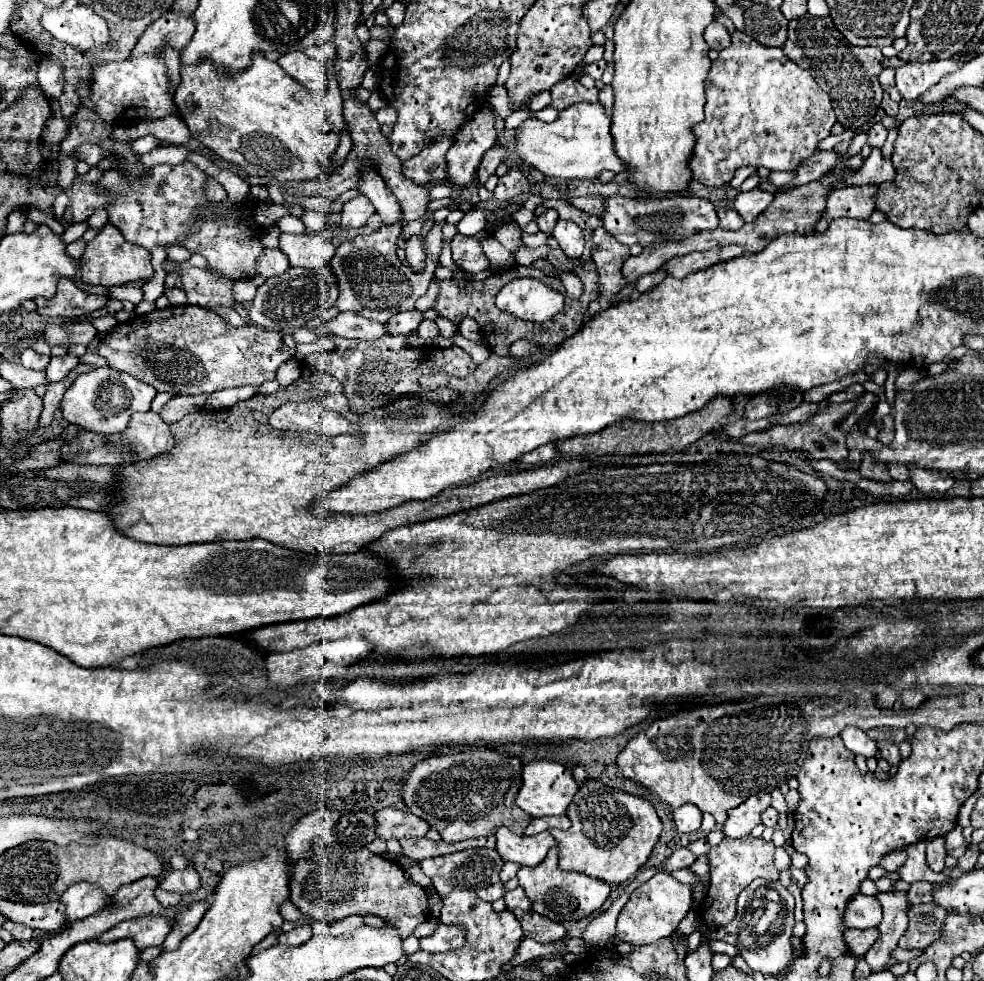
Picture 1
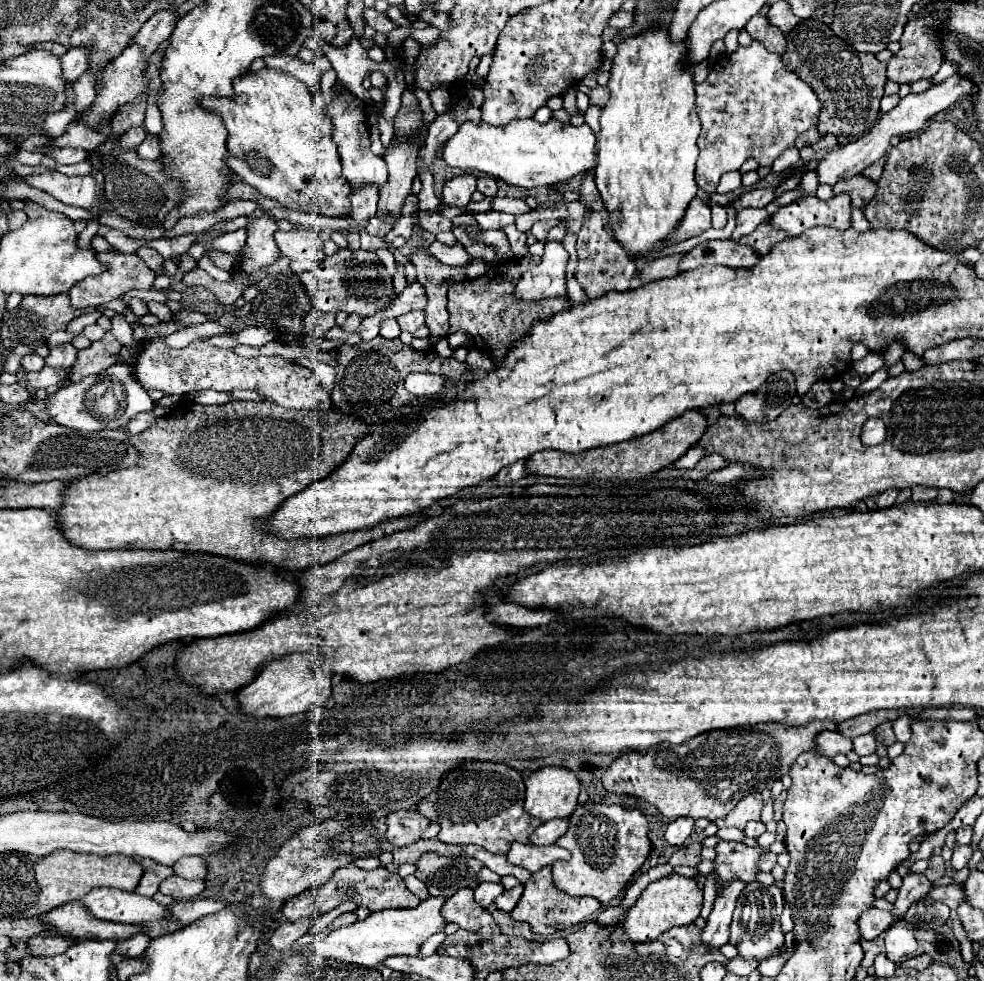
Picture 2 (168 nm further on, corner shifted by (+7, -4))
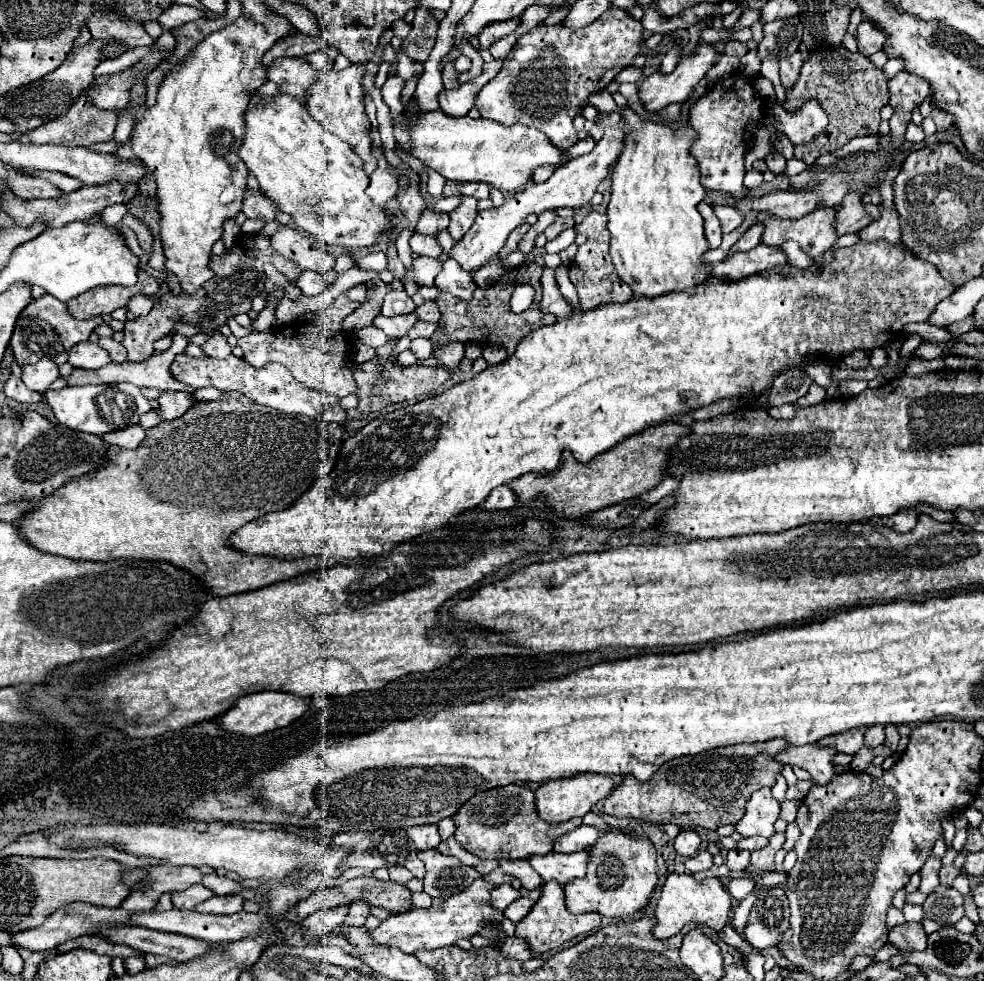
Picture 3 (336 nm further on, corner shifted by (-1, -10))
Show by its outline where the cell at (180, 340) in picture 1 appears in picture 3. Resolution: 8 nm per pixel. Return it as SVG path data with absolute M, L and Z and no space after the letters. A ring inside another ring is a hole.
M177 354L171 364L171 374L179 382L193 386L193 388L213 386L213 388L225 390L225 392L229 392L229 390L241 392L243 396L251 398L253 402L271 406L285 414L301 414L301 416L309 416L309 418L317 418L317 420L325 420L325 422L337 422L337 424L343 424L345 416L347 416L347 412L339 406L337 396L303 386L279 362L269 362L263 368L253 368L243 358L235 358L235 356L217 360L217 358L189 358L185 354Z

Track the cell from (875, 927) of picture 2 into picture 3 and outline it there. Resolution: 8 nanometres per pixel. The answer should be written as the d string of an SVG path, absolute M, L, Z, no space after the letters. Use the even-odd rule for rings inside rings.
M905 922L889 932L889 940L901 950L925 950L927 934L919 922Z

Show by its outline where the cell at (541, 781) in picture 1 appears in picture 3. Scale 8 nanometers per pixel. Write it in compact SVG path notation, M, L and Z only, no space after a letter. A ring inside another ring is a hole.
M579 774L573 778L549 780L549 782L541 784L535 792L537 812L543 820L549 820L549 822L563 822L563 820L571 820L575 816L583 818L597 802L607 798L617 786L619 786L619 782L615 782L611 776L601 776L601 774Z

